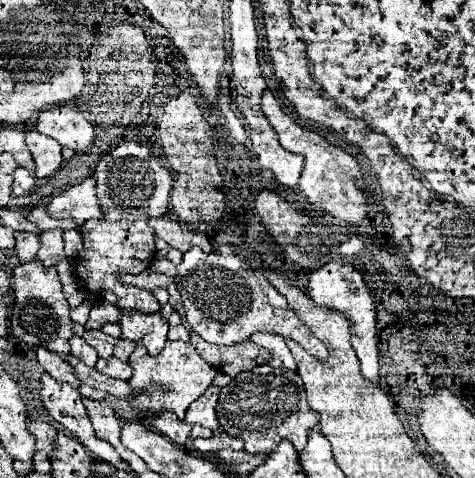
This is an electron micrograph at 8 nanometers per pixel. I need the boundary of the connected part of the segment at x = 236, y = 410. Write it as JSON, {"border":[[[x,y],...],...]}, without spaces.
{"border":[[[254,335],[251,340],[266,347],[272,359],[264,365],[260,363],[252,371],[236,375],[226,387],[222,387],[216,405],[218,423],[230,437],[240,437],[244,449],[252,455],[272,453],[282,439],[288,439],[296,451],[302,451],[306,447],[308,431],[318,423],[318,413],[306,403],[304,383],[296,371],[296,361],[283,337]]]}

